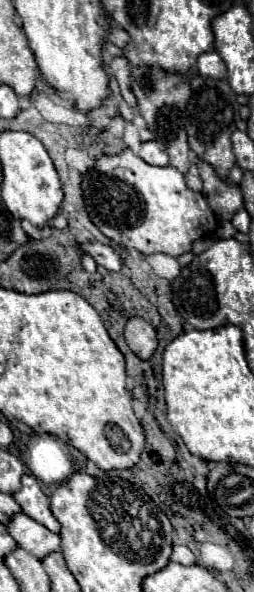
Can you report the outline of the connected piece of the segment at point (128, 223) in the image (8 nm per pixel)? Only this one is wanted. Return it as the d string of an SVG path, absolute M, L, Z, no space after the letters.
M123 150L115 156L101 156L95 166L83 176L83 192L87 202L87 212L91 206L91 220L93 224L113 242L123 248L135 248L141 254L167 254L167 256L181 256L191 252L193 242L203 238L207 232L217 228L217 218L209 208L205 196L187 188L185 176L173 166L151 166L131 150Z

